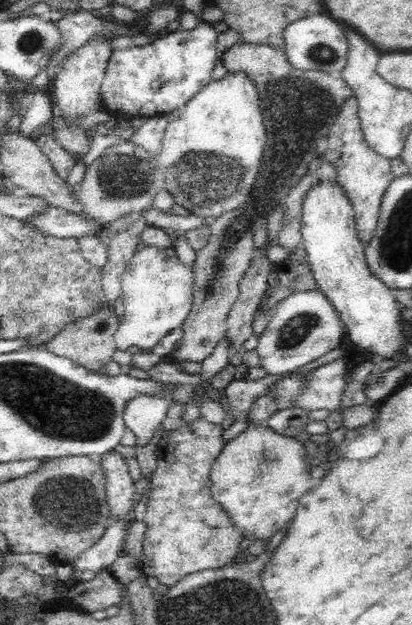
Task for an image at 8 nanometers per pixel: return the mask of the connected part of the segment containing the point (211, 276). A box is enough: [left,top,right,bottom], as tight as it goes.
[167,42,355,365]

